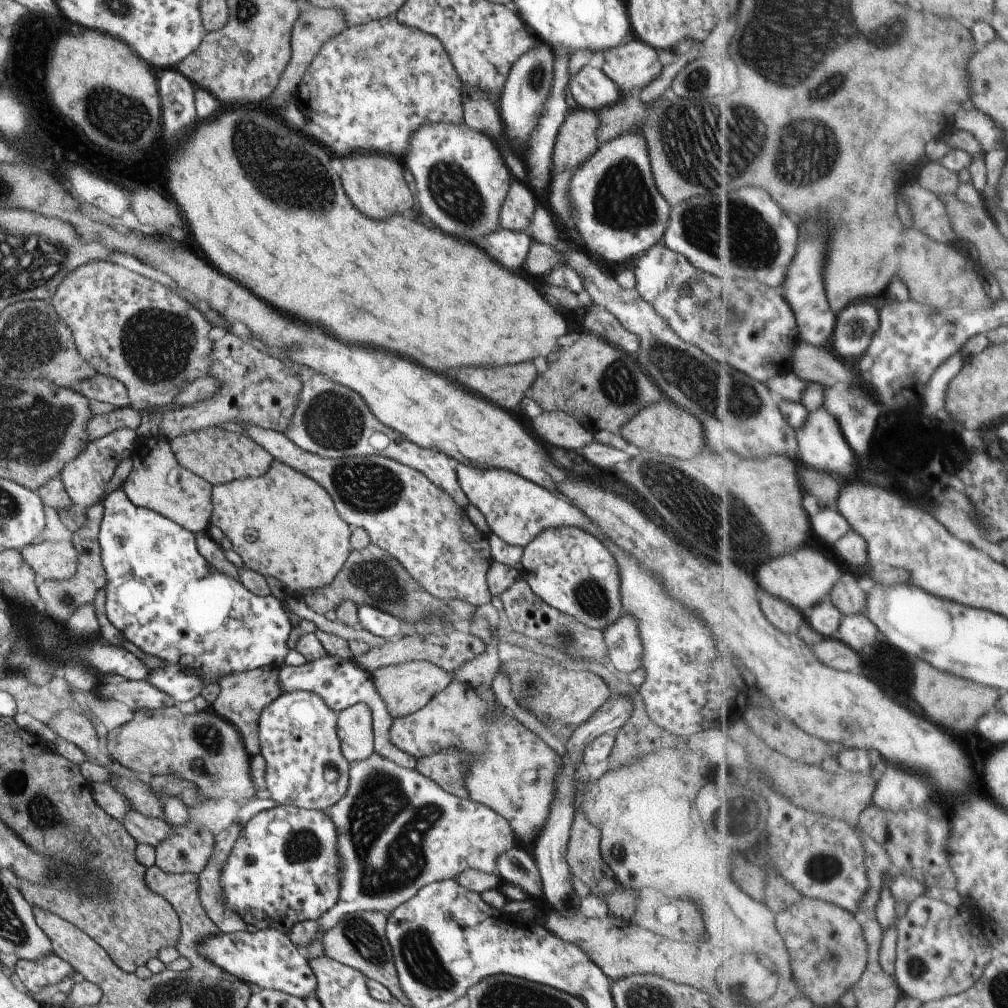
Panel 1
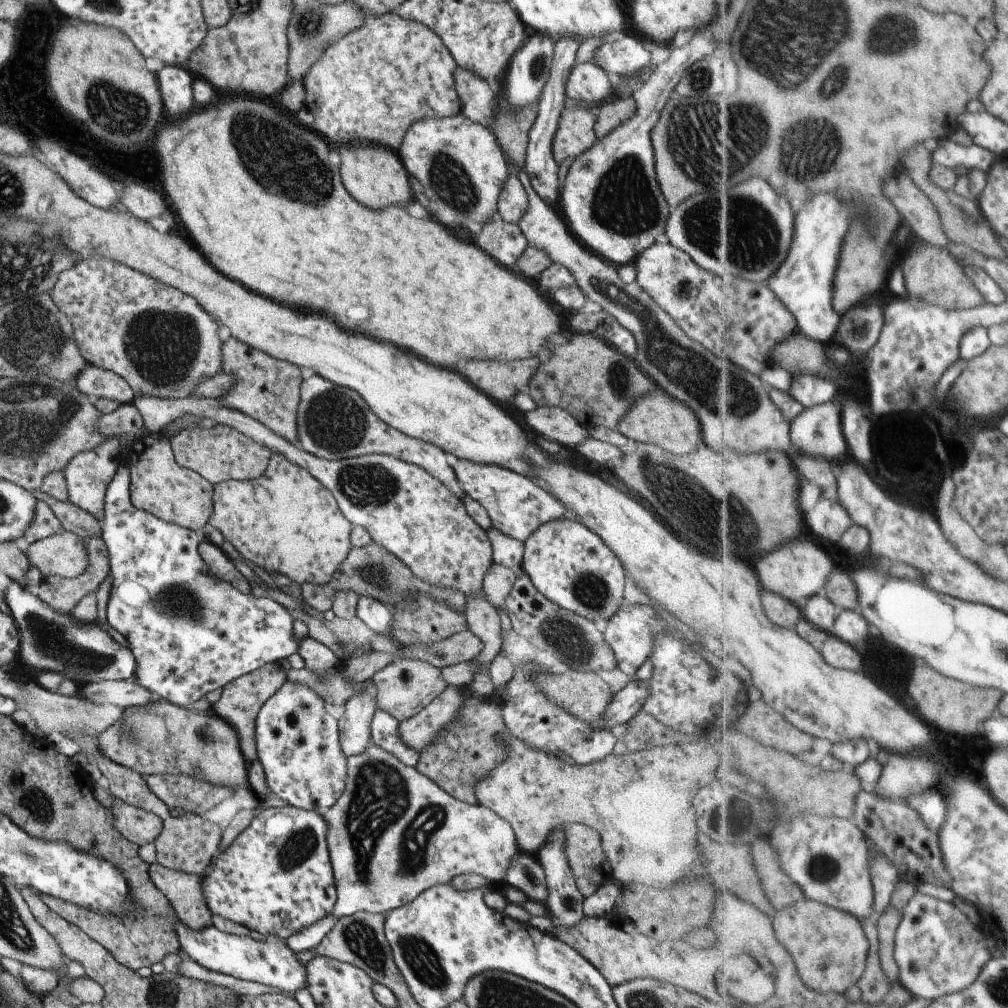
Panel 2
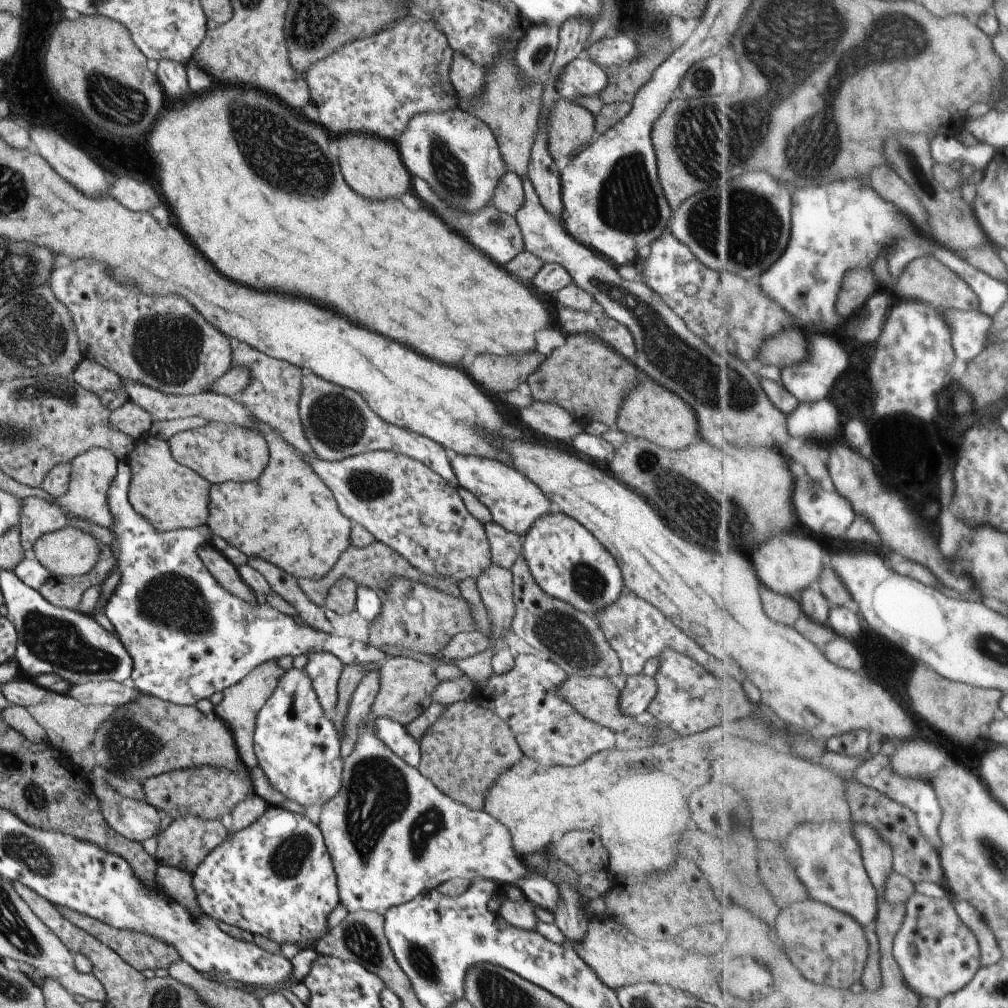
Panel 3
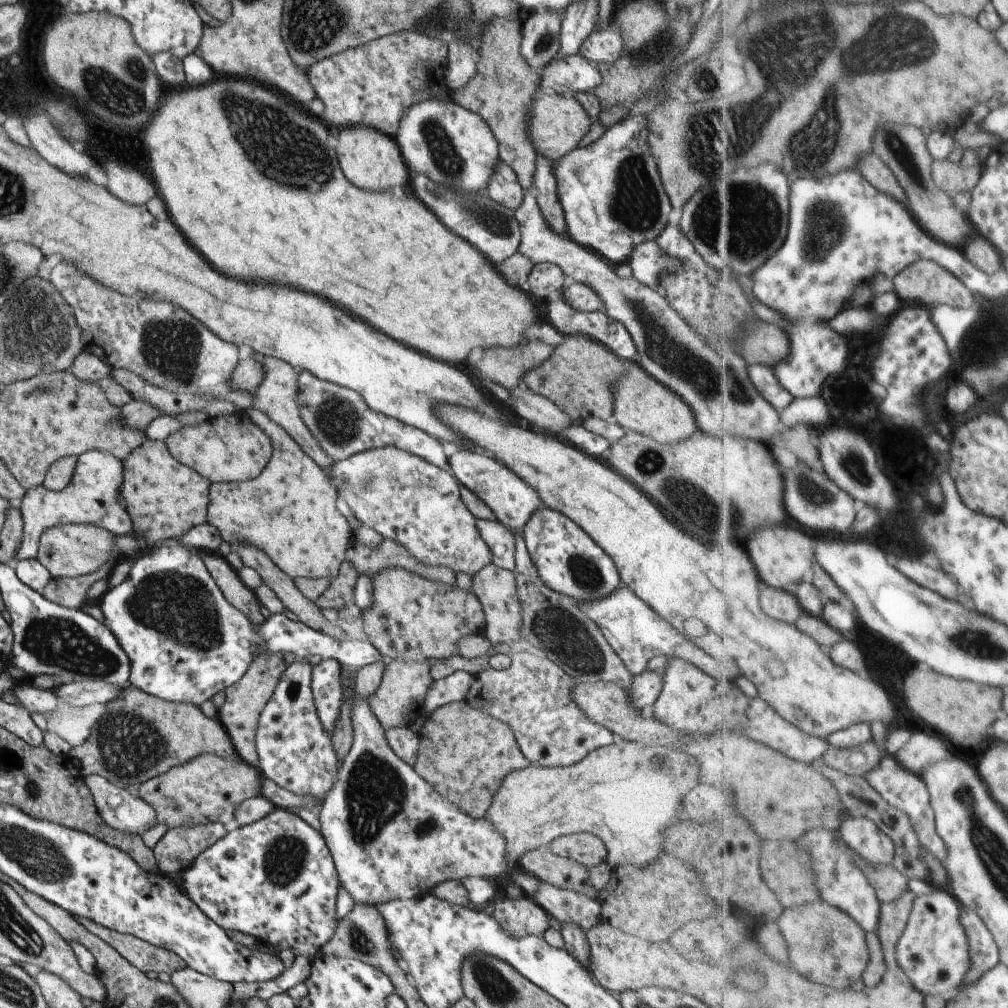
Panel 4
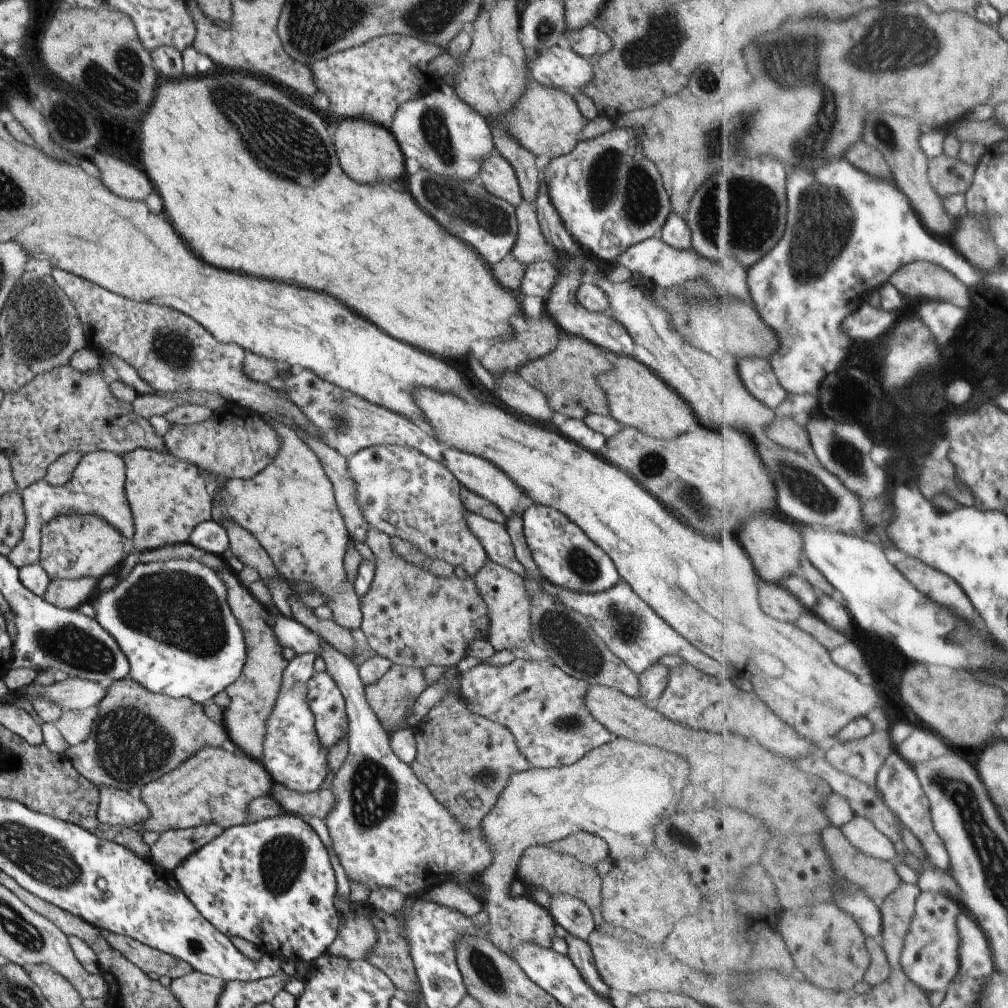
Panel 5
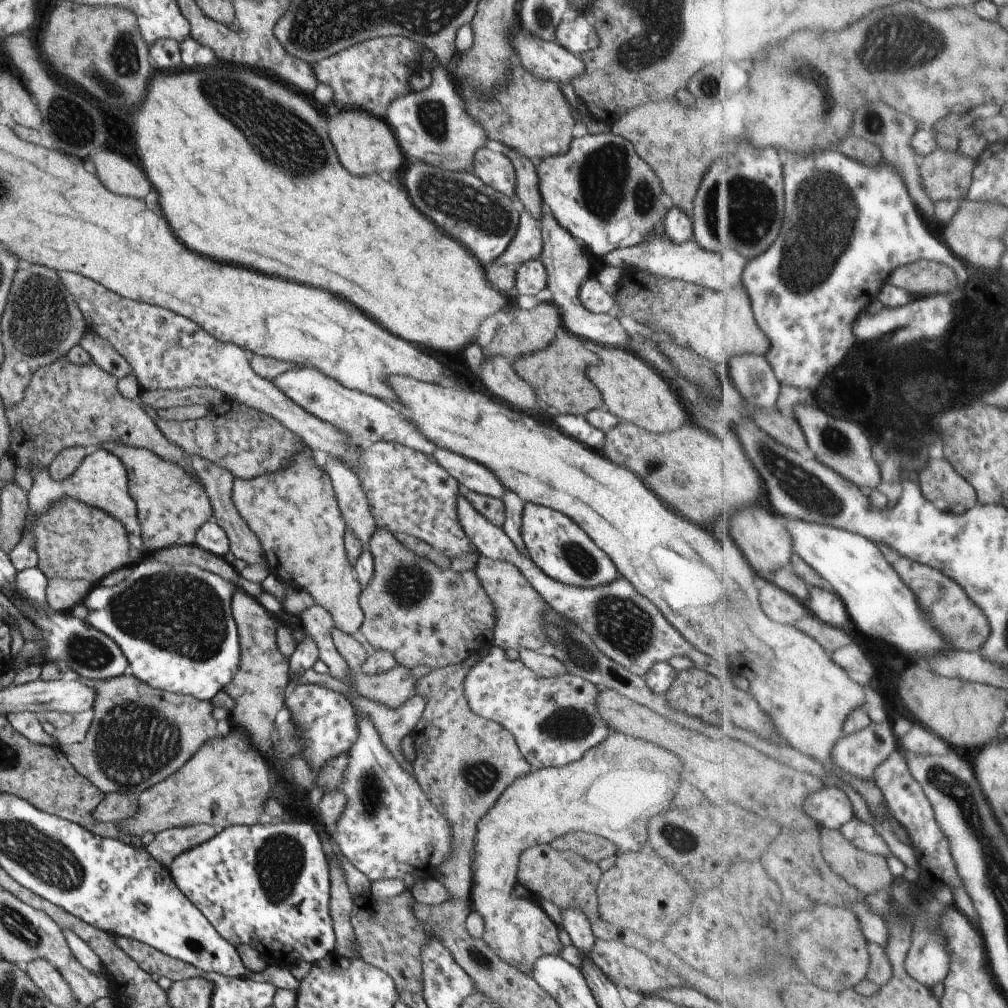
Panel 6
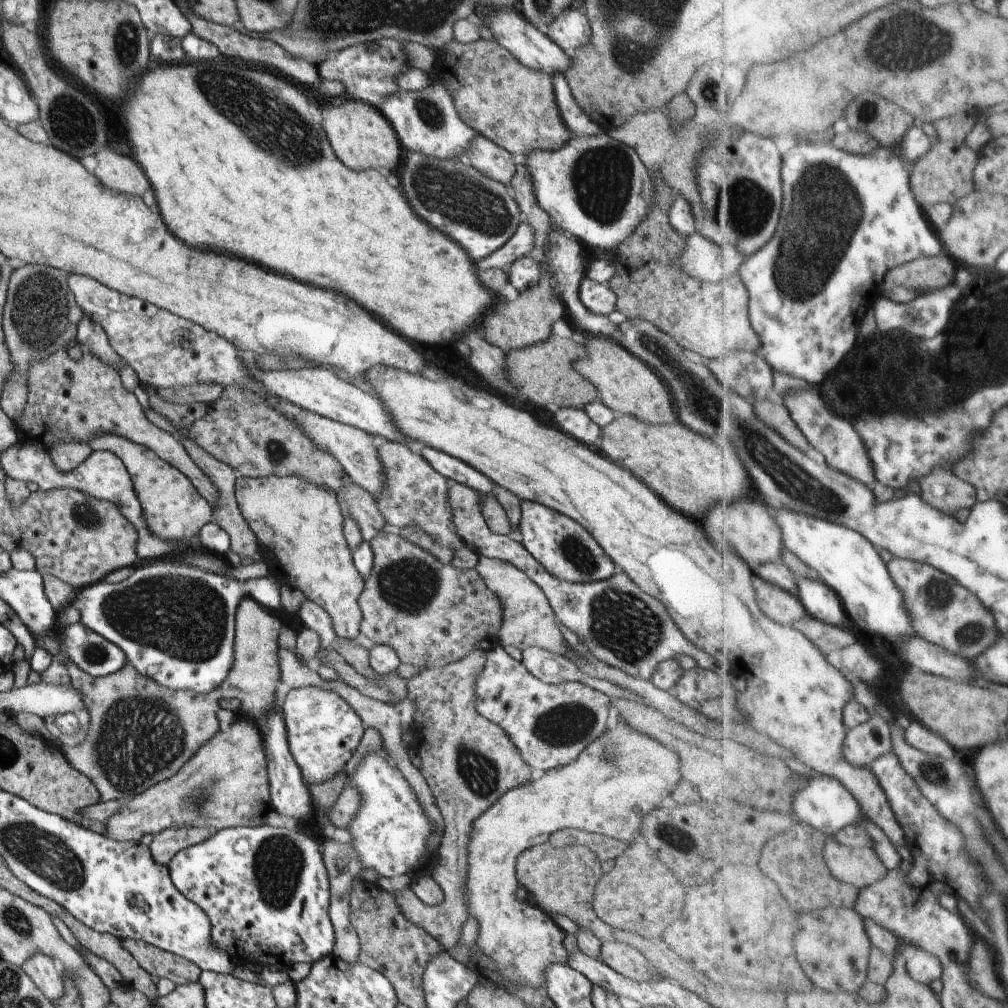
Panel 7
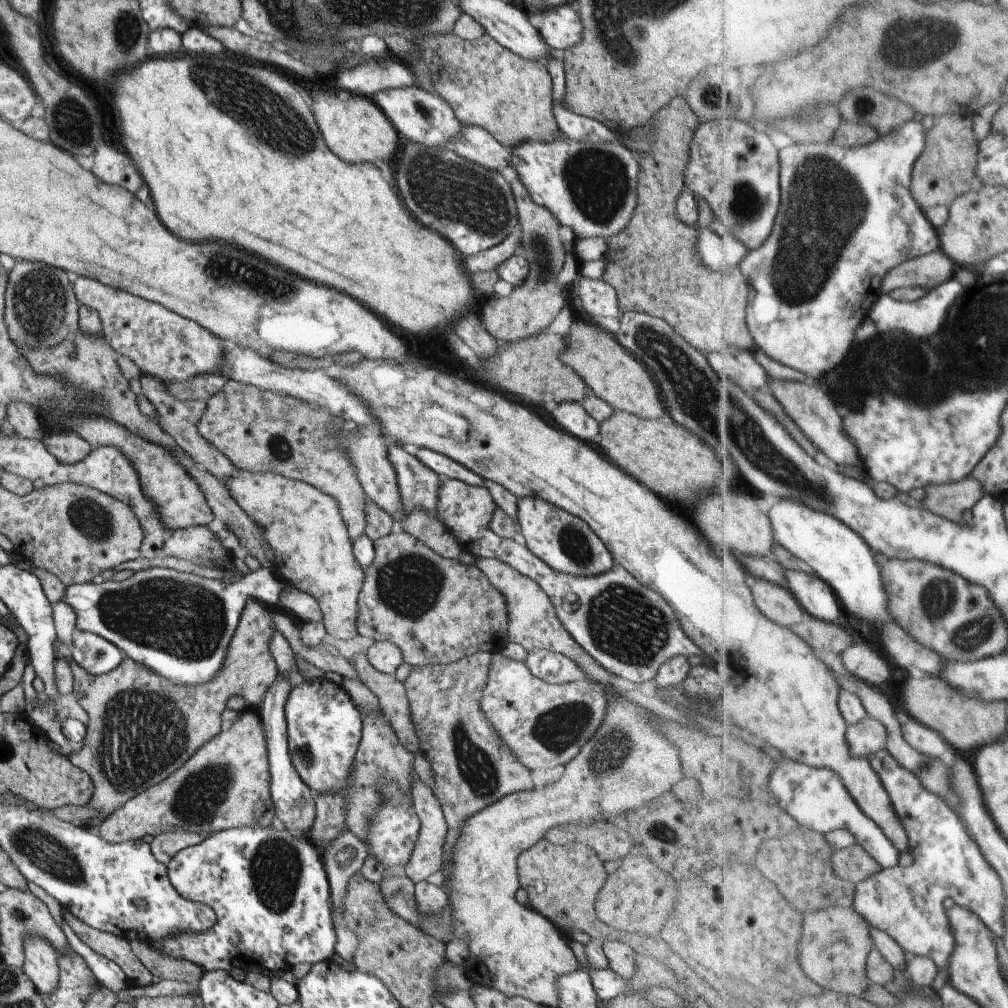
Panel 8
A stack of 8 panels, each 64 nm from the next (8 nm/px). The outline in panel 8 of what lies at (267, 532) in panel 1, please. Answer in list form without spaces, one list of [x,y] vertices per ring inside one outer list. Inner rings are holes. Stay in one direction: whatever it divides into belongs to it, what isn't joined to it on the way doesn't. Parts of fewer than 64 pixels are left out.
[[[237,469],[233,477],[223,482],[227,494],[263,530],[263,538],[273,552],[270,570],[284,583],[315,598],[321,611],[322,624],[327,633],[335,638],[347,639],[357,635],[355,630],[356,600],[364,581],[364,570],[352,554],[352,541],[341,518],[337,502],[319,492],[306,482],[290,479],[271,472],[247,472]]]

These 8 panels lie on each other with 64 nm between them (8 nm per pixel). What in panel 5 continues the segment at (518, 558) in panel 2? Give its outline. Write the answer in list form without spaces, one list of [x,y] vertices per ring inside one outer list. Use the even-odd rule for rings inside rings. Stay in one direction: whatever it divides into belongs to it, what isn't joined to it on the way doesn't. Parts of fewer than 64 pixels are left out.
[[[466,509],[465,520],[467,520],[469,532],[477,538],[477,542],[483,548],[487,559],[523,576],[525,568],[515,558],[511,539],[504,525],[495,524],[495,522],[477,516],[477,514],[473,514]]]

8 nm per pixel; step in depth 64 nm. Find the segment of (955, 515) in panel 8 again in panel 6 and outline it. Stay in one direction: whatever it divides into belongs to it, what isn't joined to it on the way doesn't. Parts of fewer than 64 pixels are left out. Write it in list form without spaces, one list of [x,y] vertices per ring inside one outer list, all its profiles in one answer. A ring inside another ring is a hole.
[[[946,458],[931,460],[931,464],[921,472],[919,484],[923,488],[923,496],[945,511],[949,511],[955,504],[973,508],[978,502],[975,488]]]

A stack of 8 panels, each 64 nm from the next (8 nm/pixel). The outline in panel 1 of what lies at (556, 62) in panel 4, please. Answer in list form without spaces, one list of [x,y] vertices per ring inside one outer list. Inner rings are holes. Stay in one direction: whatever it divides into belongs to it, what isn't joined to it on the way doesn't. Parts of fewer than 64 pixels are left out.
[[[588,64],[570,76],[568,87],[577,107],[591,112],[615,104],[622,96],[616,84],[600,68]]]

